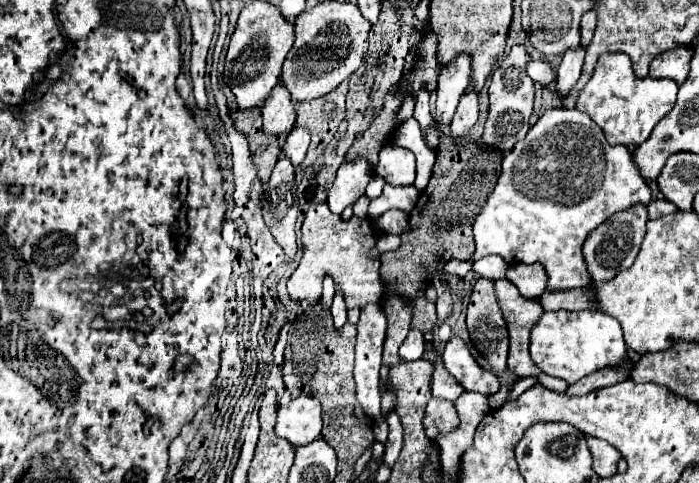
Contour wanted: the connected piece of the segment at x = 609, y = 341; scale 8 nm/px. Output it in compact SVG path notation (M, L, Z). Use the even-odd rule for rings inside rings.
M583 309L583 311L551 311L543 313L531 333L531 359L547 375L577 383L585 375L603 367L619 365L625 357L625 341L621 337L621 325L605 313Z

